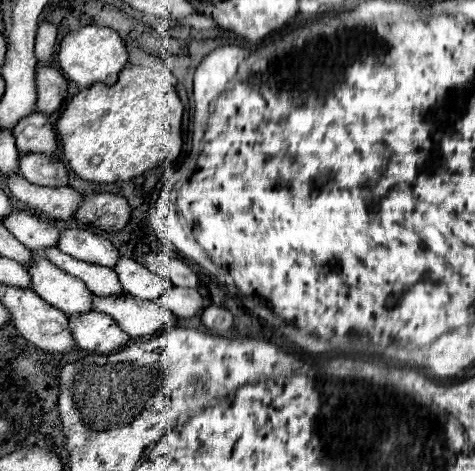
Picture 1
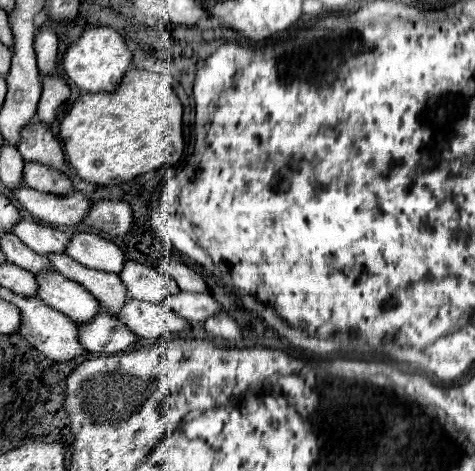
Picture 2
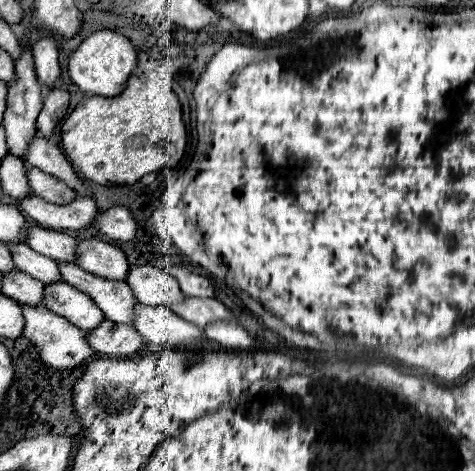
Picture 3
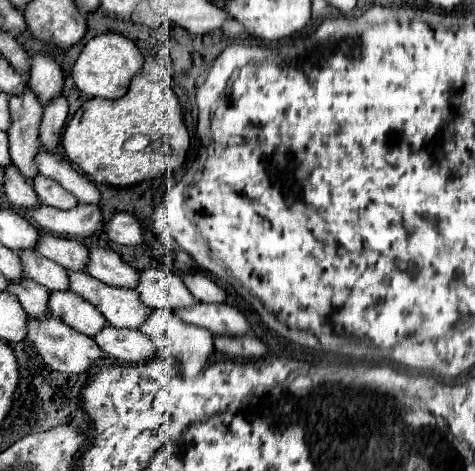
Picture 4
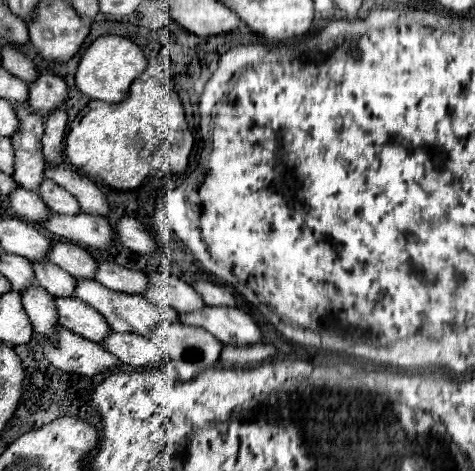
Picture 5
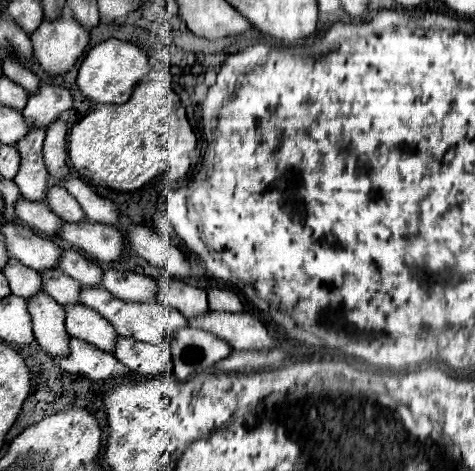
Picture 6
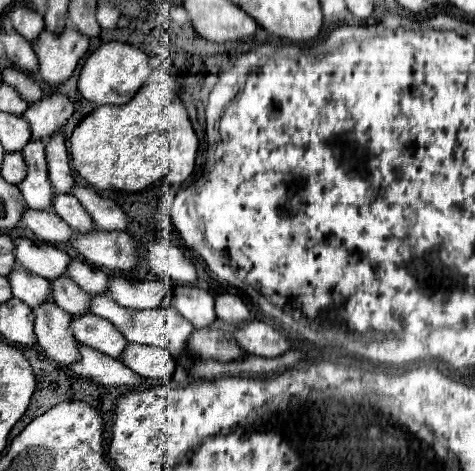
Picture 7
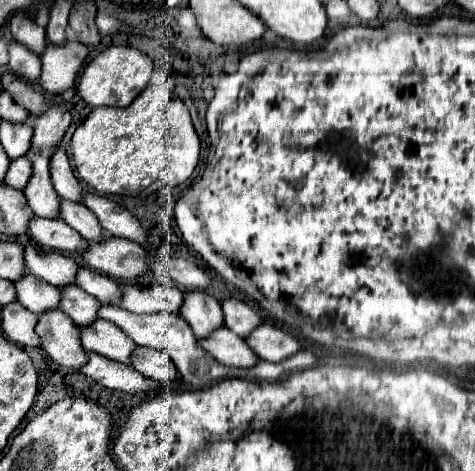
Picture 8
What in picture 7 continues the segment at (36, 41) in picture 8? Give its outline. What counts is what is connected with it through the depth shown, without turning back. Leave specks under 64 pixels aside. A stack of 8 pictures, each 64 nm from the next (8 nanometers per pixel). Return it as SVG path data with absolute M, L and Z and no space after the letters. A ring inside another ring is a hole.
M26 2L16 4L16 6L10 10L8 16L10 16L10 20L12 20L12 28L14 28L24 40L28 40L30 44L34 44L34 42L40 38L40 34L42 34L42 30L44 30L44 20L40 18L40 14L38 14L34 8L26 6Z

